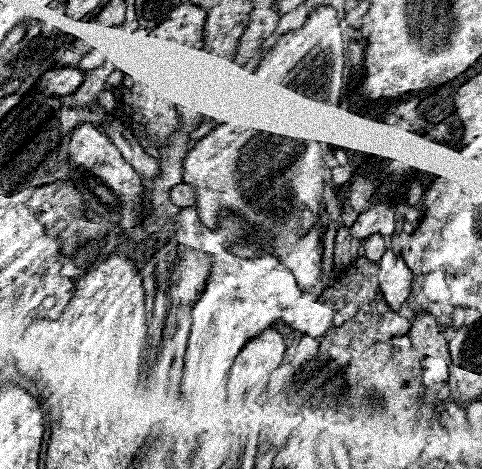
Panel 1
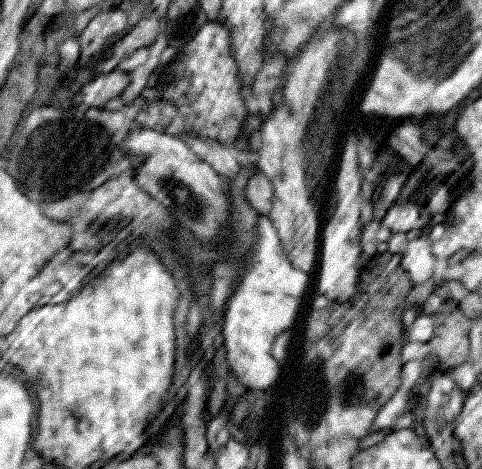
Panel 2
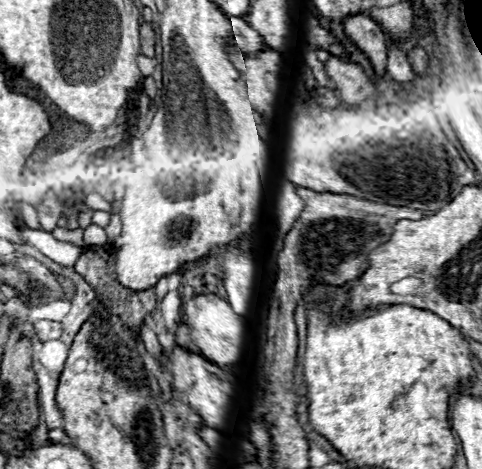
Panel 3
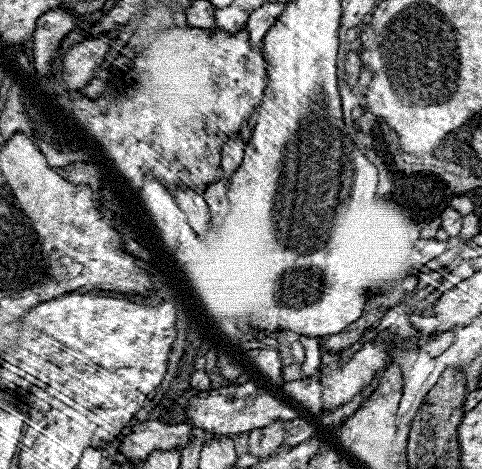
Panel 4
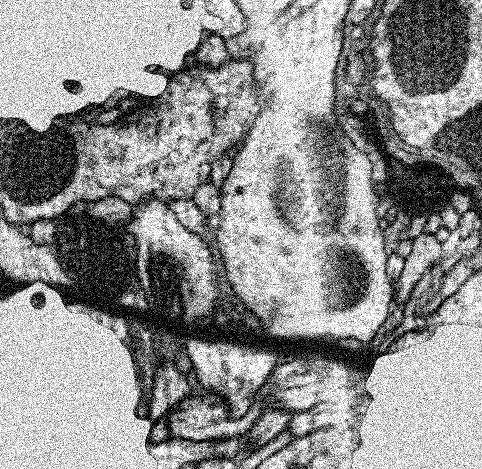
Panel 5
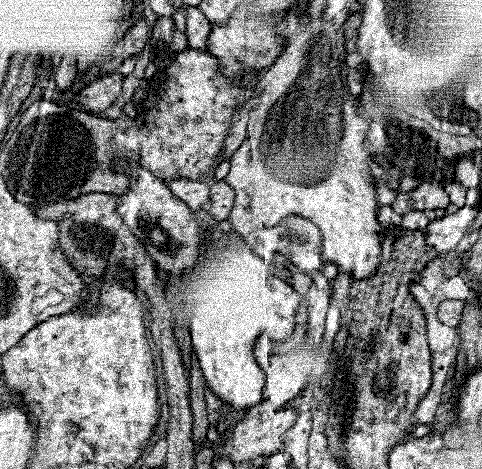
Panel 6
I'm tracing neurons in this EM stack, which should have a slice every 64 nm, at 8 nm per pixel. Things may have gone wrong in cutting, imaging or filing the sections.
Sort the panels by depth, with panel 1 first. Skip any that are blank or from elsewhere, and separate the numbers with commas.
1, 2, 6, 3, 4, 5

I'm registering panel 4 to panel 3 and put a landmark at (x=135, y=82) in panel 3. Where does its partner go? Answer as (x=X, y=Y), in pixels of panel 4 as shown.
(x=373, y=108)

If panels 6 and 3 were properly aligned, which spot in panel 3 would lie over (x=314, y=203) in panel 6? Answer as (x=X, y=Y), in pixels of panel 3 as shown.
(x=177, y=217)

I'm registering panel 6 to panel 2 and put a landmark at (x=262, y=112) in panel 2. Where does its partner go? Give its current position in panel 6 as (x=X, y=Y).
(x=237, y=137)

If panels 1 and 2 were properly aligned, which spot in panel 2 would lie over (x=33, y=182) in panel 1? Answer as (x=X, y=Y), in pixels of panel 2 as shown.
(x=80, y=185)

